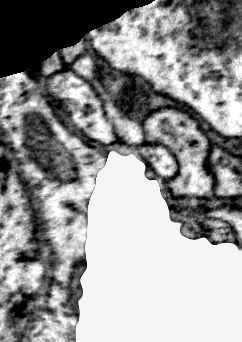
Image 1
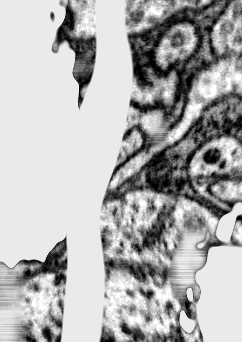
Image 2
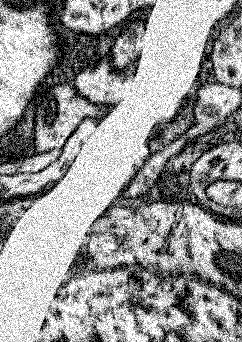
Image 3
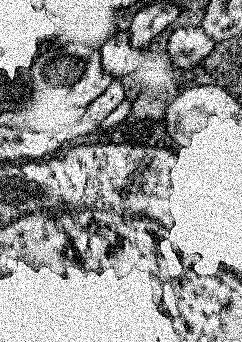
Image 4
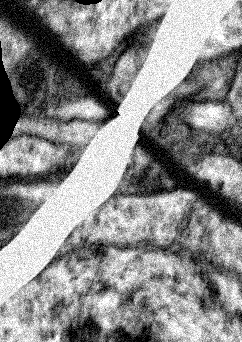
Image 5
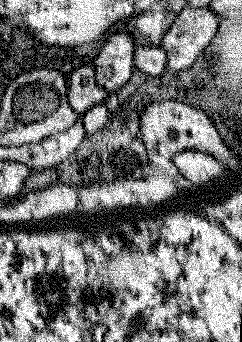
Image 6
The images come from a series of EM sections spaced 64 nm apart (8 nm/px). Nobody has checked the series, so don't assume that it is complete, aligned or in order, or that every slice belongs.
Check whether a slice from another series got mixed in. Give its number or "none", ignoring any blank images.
none

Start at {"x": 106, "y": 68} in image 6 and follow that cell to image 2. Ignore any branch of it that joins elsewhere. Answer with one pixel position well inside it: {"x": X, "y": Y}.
{"x": 179, "y": 41}

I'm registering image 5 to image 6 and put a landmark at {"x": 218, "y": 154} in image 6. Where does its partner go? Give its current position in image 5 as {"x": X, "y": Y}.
{"x": 241, "y": 198}

